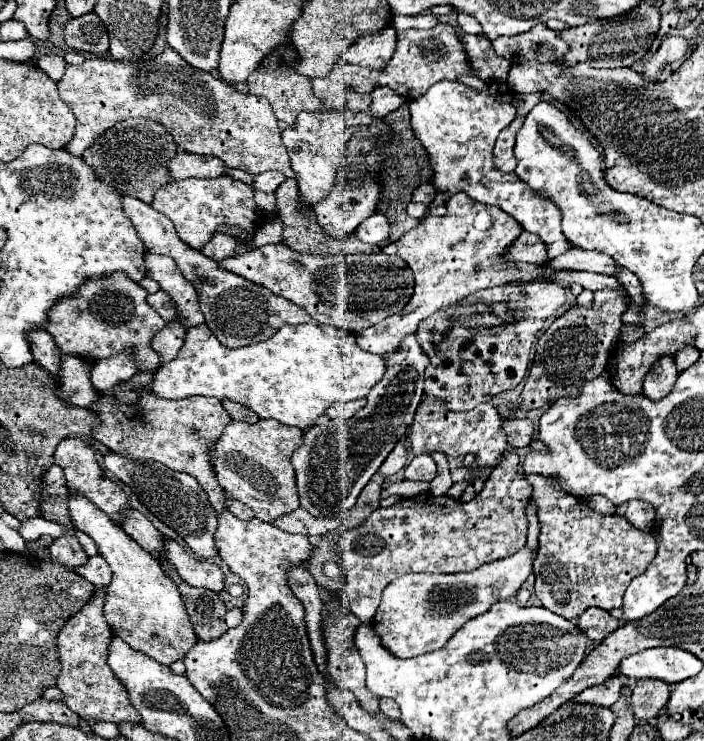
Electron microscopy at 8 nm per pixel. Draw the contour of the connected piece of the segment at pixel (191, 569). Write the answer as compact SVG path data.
M164 537L164 557L172 561L172 565L176 567L178 575L192 587L204 587L204 589L212 589L216 593L222 591L224 587L224 573L220 571L218 565L212 565L204 559L192 557L188 551L182 549L182 545L178 545L176 541Z

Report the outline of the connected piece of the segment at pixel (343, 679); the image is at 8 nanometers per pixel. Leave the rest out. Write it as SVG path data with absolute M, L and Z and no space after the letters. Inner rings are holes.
M348 613L348 617L338 625L330 625L324 619L324 639L328 647L328 673L340 689L352 691L358 701L376 703L378 697L372 695L364 683L366 677L364 661L352 643L354 629L358 625L360 621L354 617L354 613Z

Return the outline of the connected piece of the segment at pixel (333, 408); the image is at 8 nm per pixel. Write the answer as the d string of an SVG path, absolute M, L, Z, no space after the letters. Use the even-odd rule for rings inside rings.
M362 399L360 401L350 401L350 403L334 403L326 409L326 415L330 419L348 419L350 415L354 415L358 411L358 407L362 407Z

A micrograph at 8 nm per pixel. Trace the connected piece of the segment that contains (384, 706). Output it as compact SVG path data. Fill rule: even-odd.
M380 699L380 710L385 716L392 717L392 719L398 719L400 715L400 709L392 699Z

